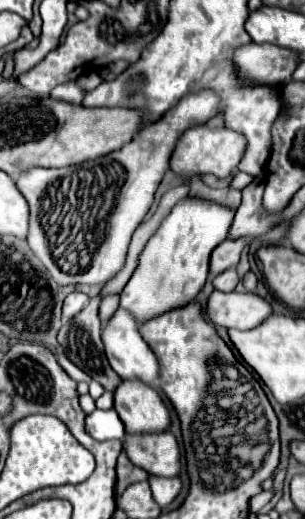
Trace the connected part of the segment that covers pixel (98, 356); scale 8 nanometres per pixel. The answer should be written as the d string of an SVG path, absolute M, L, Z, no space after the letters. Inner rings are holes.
M92 297L90 303L70 321L64 321L60 333L58 333L58 343L62 345L64 353L68 355L68 359L80 367L84 373L88 373L94 381L98 381L106 391L114 391L120 383L120 377L114 373L114 369L110 367L106 355L104 355L104 345L100 339L100 331L102 331L102 323L98 319L98 305L100 305L100 297Z

